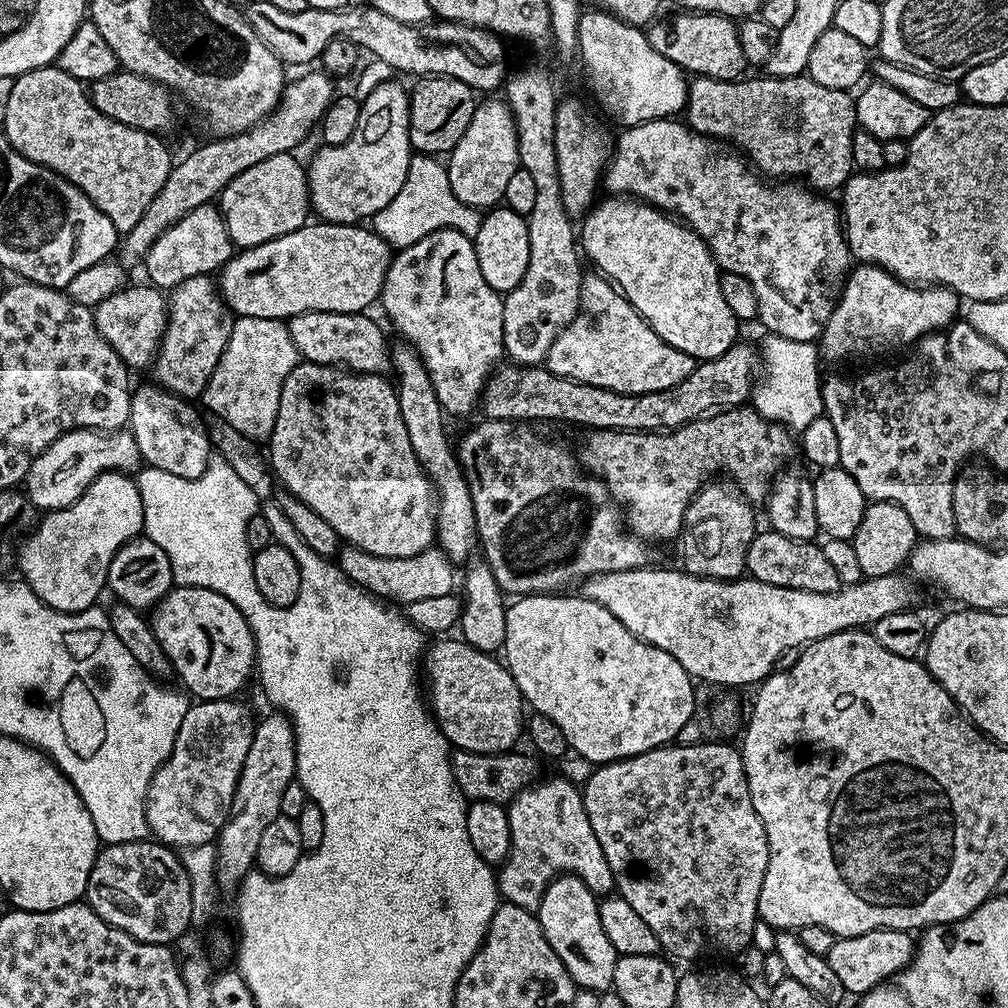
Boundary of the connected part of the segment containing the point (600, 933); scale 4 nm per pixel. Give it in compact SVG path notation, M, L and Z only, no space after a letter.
M561 874L551 880L548 889L544 891L538 919L542 934L546 934L546 942L550 942L554 954L562 958L562 966L566 966L570 978L574 978L578 987L597 994L603 994L612 988L618 954L614 946L610 946L606 930L602 930L597 893L589 890L586 882L571 874Z

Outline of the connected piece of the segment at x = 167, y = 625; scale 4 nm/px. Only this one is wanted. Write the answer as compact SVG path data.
M176 586L151 609L150 623L154 638L158 638L172 663L175 679L180 679L197 701L235 697L251 676L253 679L257 667L256 635L230 598L212 589Z

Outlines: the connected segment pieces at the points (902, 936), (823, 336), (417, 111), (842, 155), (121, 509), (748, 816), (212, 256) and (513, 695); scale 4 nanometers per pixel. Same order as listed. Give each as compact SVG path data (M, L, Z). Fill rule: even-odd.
M879 928L866 934L839 937L827 958L835 976L842 981L845 993L866 993L883 980L901 972L914 955L914 940L908 936L911 935L899 928Z
M860 264L853 267L848 273L848 280L844 283L844 292L840 295L840 300L836 303L836 309L830 319L824 324L824 331L818 337L818 351L825 361L828 360L848 360L851 356L884 356L887 352L896 352L899 348L907 349L909 346L915 345L916 341L921 340L923 336L931 336L933 332L941 331L948 327L957 319L956 311L959 310L962 300L950 288L941 288L939 286L913 286L904 283L899 276L892 272L887 272L885 268L879 268L876 264Z
M429 76L410 92L410 142L420 154L447 154L466 134L478 103L477 93L466 82L445 76ZM441 152L441 153L440 153Z
M806 74L790 78L761 76L761 80L737 81L695 77L688 85L688 127L717 141L737 144L732 146L765 177L803 178L816 190L843 189L854 172L852 135L858 125L853 97L845 90L818 86Z
M103 472L98 478L87 487L87 490L80 495L79 499L73 502L70 506L64 508L51 509L47 511L35 525L32 533L24 542L23 540L19 543L16 550L16 568L20 570L23 581L26 583L32 592L38 594L40 600L46 602L48 606L54 609L56 612L66 613L80 613L84 612L88 608L95 607L95 604L99 601L98 596L103 594L107 587L108 572L110 562L113 561L114 554L119 550L122 545L127 541L130 541L136 535L139 535L143 531L144 520L143 520L143 508L142 500L140 498L139 488L136 484L135 479L123 472Z
M673 742L662 748L655 748L649 752L643 752L637 756L627 756L624 760L611 760L608 764L602 764L591 769L592 773L588 776L588 781L582 784L582 795L584 805L586 806L586 818L590 818L590 826L594 829L594 834L598 837L598 843L602 845L602 854L606 854L606 862L610 862L610 870L616 879L615 891L618 895L630 902L630 906L634 906L634 911L646 921L646 926L650 926L650 930L654 930L654 938L658 938L661 949L669 957L677 956L680 960L700 960L703 956L732 956L743 953L744 949L753 943L752 935L754 934L755 924L758 921L758 898L762 894L762 882L766 878L766 866L768 865L768 839L766 838L766 830L762 818L758 818L758 810L754 810L754 802L750 794L750 786L746 778L746 770L744 769L744 757L739 747L731 748L728 742L720 742L724 744L680 744L681 742Z
M210 203L198 206L198 210L190 210L190 214L186 214L186 218L174 222L174 226L170 226L163 232L154 242L154 246L150 246L148 257L144 259L143 267L145 269L148 268L149 277L147 276L147 279L155 287L161 290L171 290L171 288L178 286L186 278L207 276L215 273L217 270L223 268L232 259L233 255L234 245L230 234L226 230L224 216L215 203Z
M452 638L433 639L436 641L427 645L422 656L426 696L436 725L453 749L478 754L513 751L526 728L526 704L514 678L495 655L470 646L462 638L448 639Z

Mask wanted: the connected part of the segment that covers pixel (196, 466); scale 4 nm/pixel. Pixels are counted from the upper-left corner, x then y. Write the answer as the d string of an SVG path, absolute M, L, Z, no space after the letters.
M147 382L132 392L132 405L127 427L138 442L140 459L147 467L158 467L179 478L198 478L214 455L213 441L208 441L208 428L191 399L176 396L155 383Z

